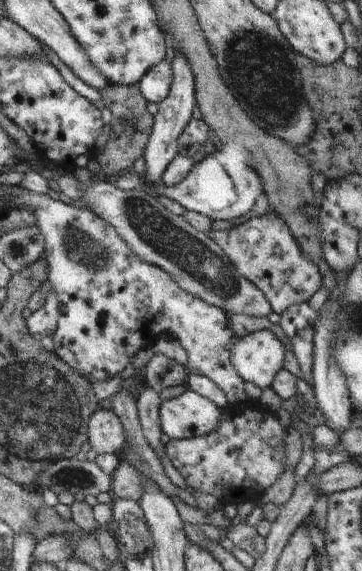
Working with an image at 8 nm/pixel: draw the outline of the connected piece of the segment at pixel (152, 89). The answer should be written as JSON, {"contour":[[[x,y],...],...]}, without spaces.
{"contour":[[[163,60],[145,73],[137,85],[148,102],[161,103],[169,95],[172,81],[172,64]]]}

